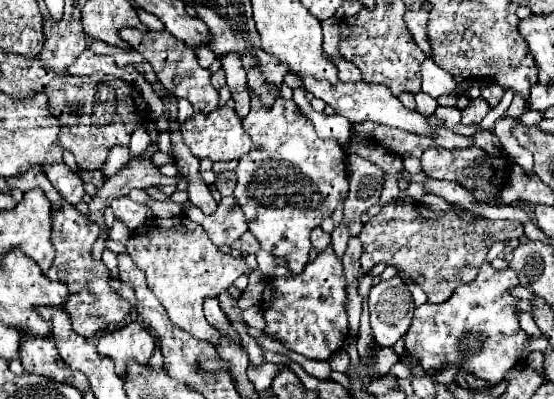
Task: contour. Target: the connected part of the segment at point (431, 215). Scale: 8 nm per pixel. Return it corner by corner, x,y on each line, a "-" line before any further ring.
395,200
387,206
381,208
377,216
373,216
361,230
359,240
363,242
363,256
361,256
361,272
367,274
375,264
387,262
389,266
395,266
399,274
411,278
417,286
421,286
429,298
431,304
441,304
445,302
457,286
467,284
475,280
481,264
485,262
485,256
489,252
489,246
499,240
499,242
511,242
523,236
523,224
517,220
475,220
475,222
465,222
461,216
455,212
433,212
417,202
405,202
405,200

